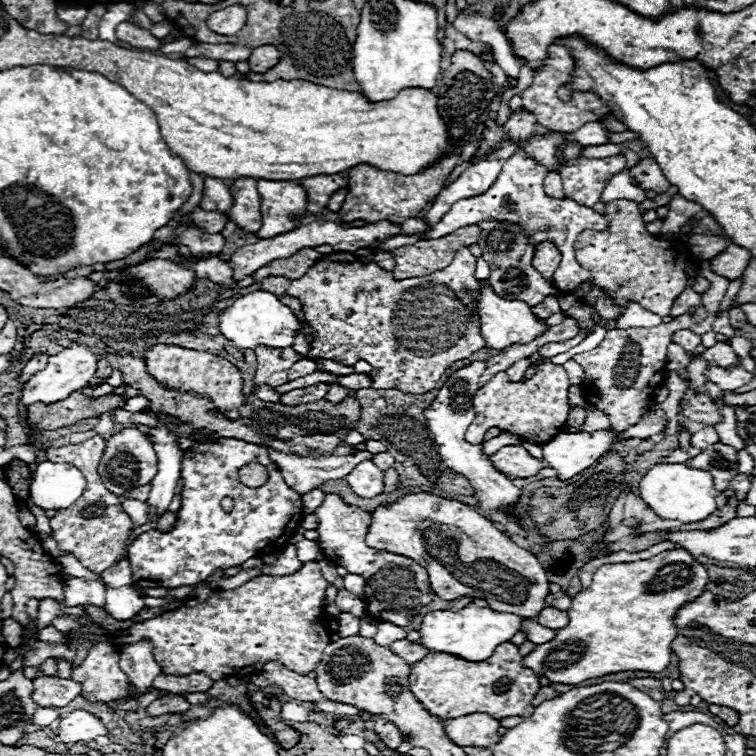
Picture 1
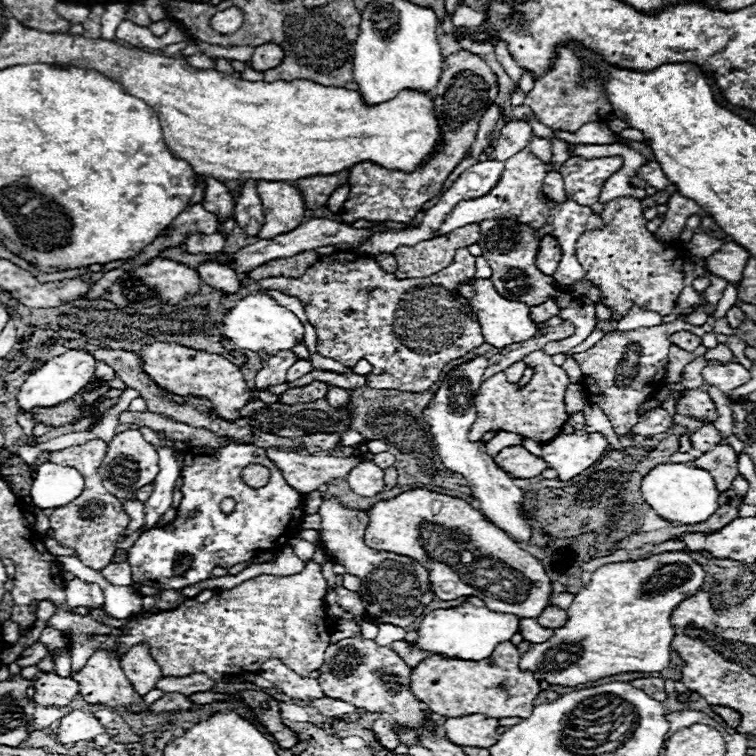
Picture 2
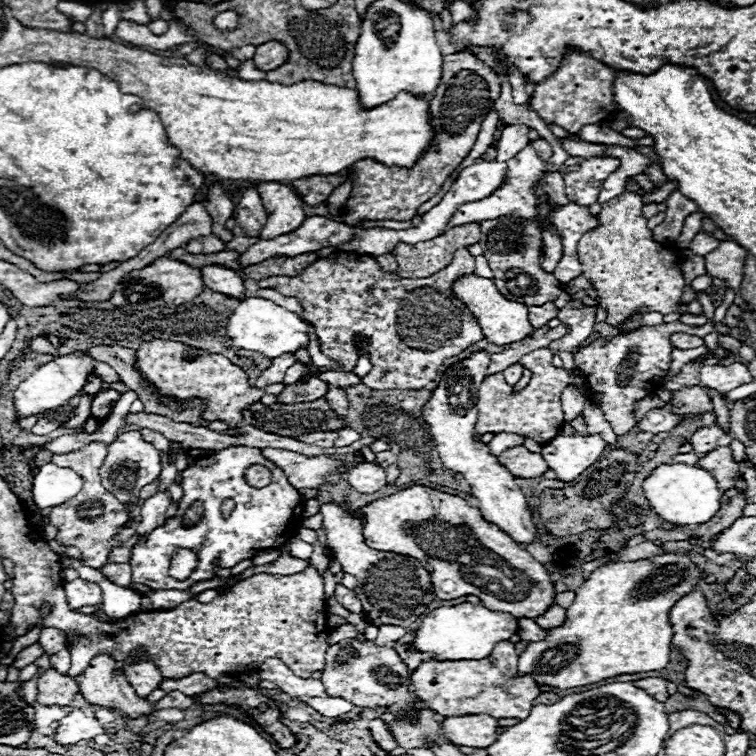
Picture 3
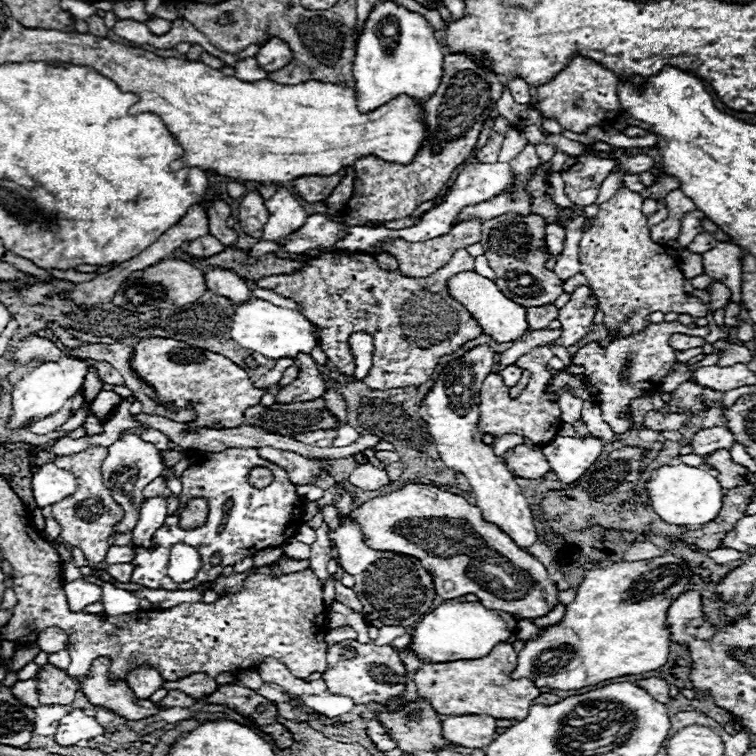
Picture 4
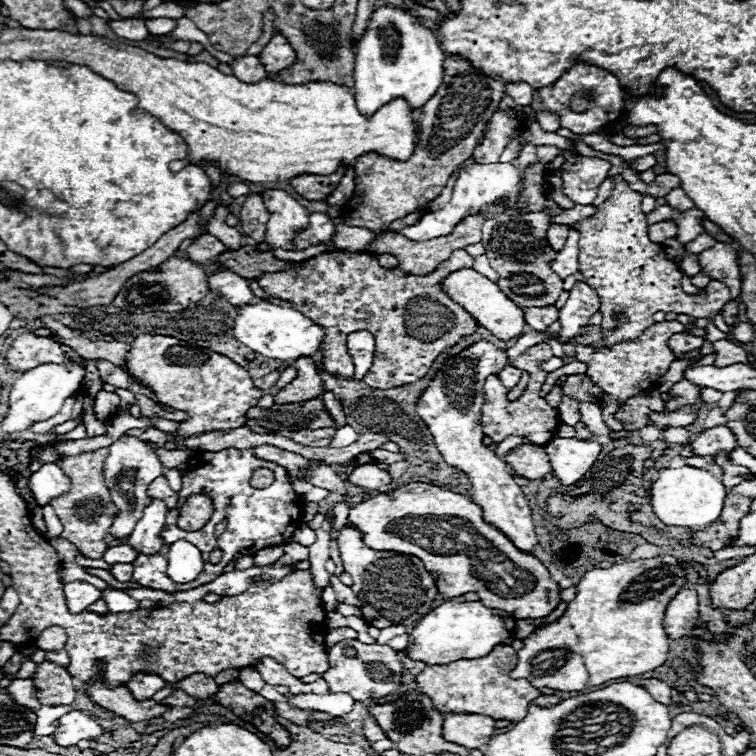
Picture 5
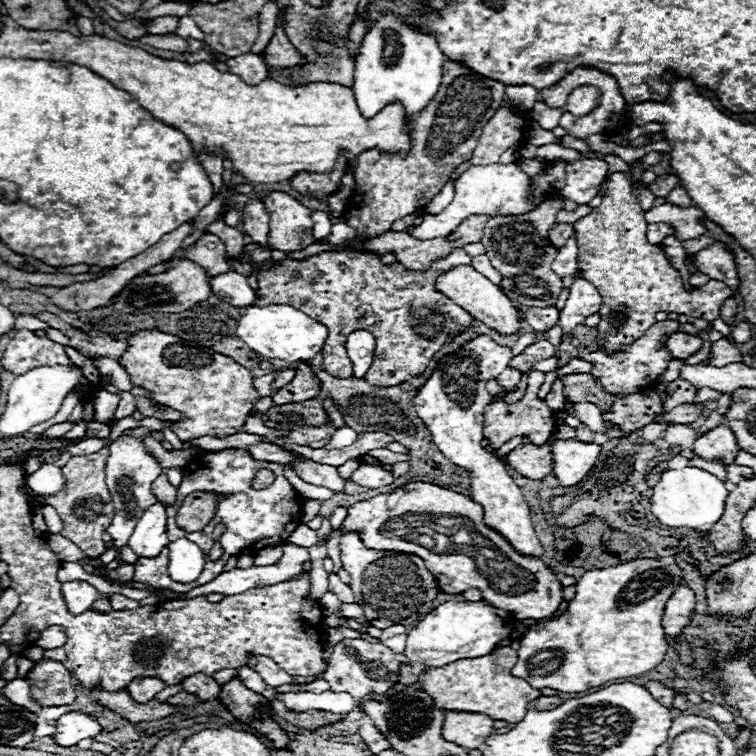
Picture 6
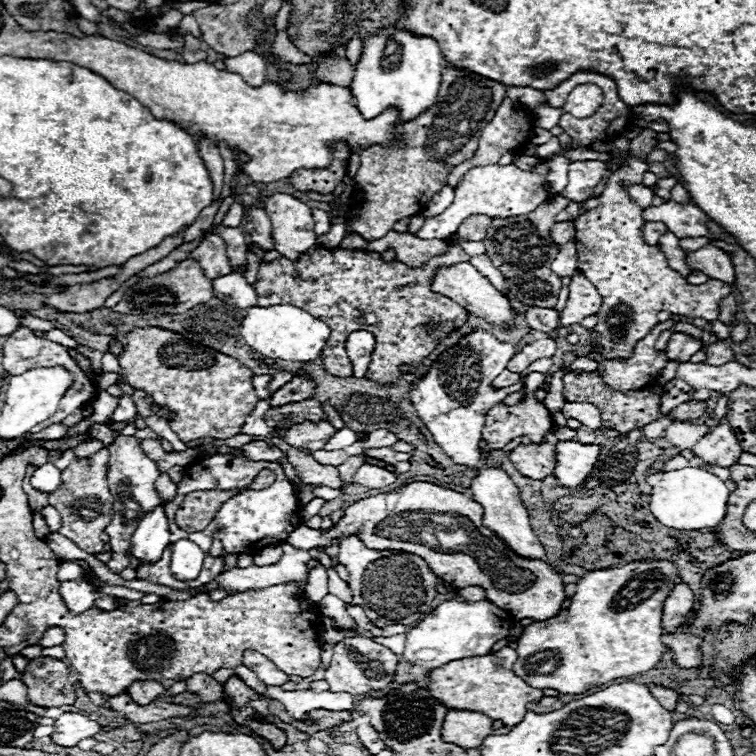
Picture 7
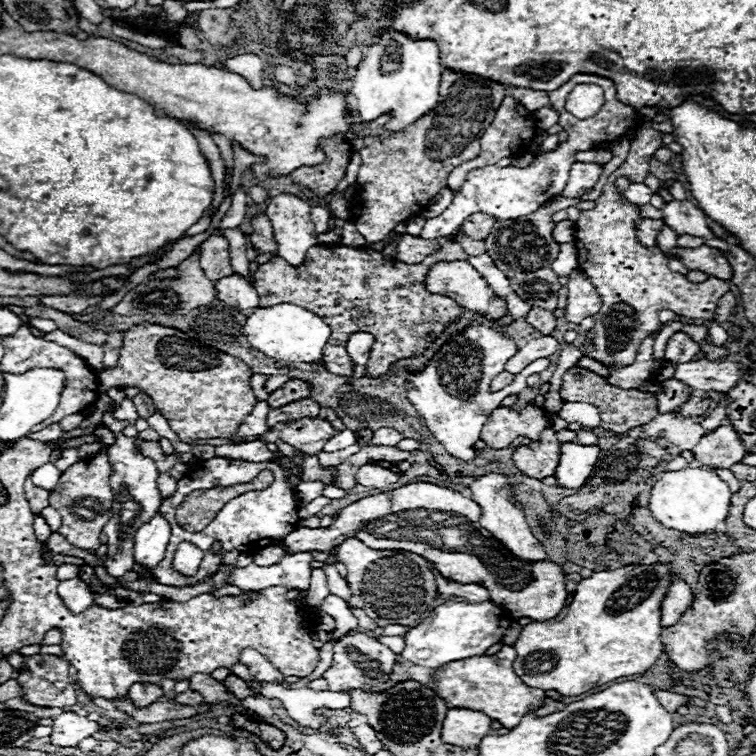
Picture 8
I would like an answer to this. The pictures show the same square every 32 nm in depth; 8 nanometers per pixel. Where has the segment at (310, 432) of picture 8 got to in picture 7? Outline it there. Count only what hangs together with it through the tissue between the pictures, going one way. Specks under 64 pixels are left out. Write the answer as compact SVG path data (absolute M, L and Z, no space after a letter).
M304 420L300 424L292 424L290 428L276 428L278 430L278 438L286 440L288 444L296 446L296 448L304 448L308 452L316 452L322 450L324 444L334 436L334 426L326 420L322 422L310 422Z

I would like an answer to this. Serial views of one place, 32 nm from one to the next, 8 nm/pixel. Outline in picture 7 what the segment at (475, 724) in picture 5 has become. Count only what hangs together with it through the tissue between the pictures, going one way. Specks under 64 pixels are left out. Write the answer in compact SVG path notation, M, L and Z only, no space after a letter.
M448 710L444 720L444 740L460 748L478 748L482 740L492 734L492 718L482 712Z

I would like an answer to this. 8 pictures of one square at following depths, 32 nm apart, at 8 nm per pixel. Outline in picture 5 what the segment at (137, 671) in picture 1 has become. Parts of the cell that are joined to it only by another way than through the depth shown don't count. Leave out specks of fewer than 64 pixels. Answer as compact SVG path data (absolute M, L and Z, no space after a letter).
M136 674L132 676L132 680L128 682L128 690L132 692L132 696L140 702L150 700L158 690L162 690L166 686L166 682L156 676L156 674Z

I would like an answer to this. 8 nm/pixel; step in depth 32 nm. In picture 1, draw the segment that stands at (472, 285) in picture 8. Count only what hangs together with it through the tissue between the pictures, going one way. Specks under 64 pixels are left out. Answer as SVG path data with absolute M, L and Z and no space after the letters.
M480 280L480 298L476 302L476 310L480 316L484 342L486 342L486 346L496 348L496 350L504 350L510 344L526 344L526 342L534 340L536 336L540 336L548 328L544 322L540 322L532 316L532 310L526 302L504 300L504 298L496 296L496 292L490 288L488 280Z

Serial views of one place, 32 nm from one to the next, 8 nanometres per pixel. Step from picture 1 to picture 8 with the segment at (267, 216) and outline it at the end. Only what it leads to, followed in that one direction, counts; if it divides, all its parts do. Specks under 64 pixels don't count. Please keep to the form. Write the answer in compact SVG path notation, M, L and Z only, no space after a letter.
M278 194L270 198L266 216L274 228L278 256L292 266L306 260L306 252L318 244L318 234L310 220L310 204L294 194Z

